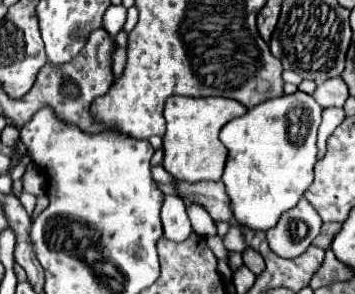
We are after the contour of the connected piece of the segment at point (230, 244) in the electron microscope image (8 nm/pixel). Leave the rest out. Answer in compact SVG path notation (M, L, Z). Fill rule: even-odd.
M235 224L231 226L231 230L229 230L227 238L225 238L225 248L227 248L227 250L231 250L231 252L239 252L239 254L247 248L245 238L243 238L243 234L241 234L239 226L235 226Z

